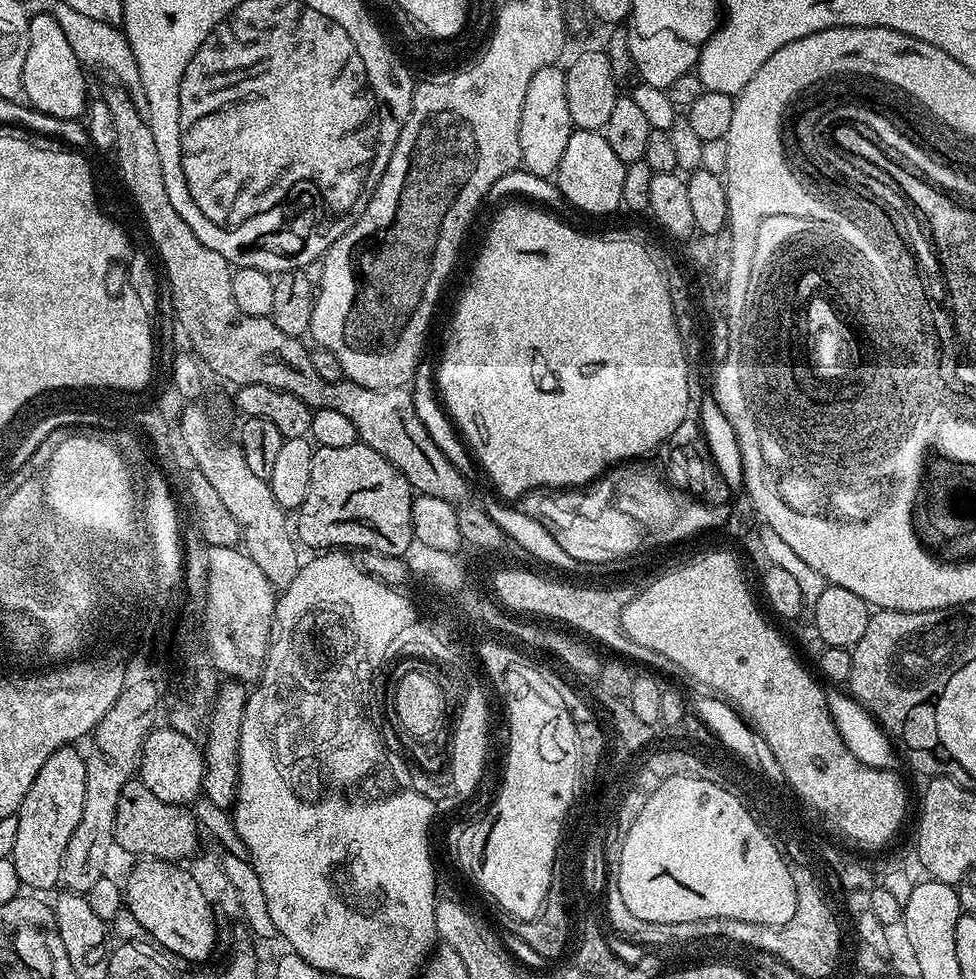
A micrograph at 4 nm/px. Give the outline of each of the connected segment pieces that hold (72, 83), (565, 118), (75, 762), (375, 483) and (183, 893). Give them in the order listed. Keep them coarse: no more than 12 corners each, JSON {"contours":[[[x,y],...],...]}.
{"contours":[[[47,10],[28,21],[23,99],[76,120],[86,68]],[[538,70],[522,102],[520,158],[555,177],[574,130],[564,72]],[[54,750],[18,813],[25,889],[60,884],[82,818],[85,757]],[[362,443],[317,447],[294,536],[403,557],[408,479]],[[141,859],[122,900],[166,951],[204,960],[214,905],[187,867]]]}

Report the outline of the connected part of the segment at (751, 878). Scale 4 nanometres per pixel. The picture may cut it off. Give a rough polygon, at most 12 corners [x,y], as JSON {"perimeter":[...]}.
{"perimeter":[[668,776],[618,890],[646,922],[785,924],[796,887],[746,808]]}

